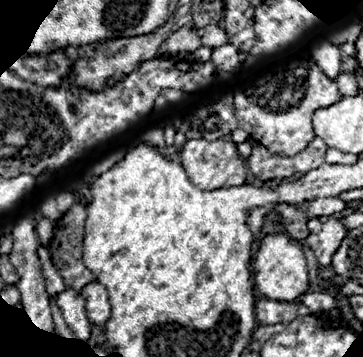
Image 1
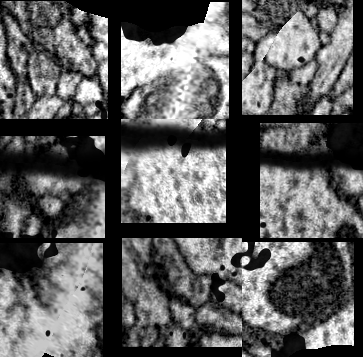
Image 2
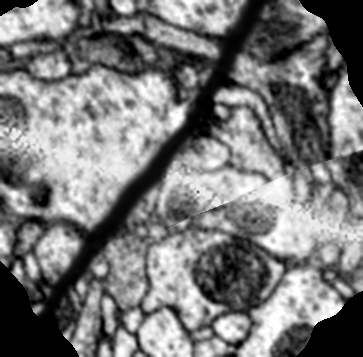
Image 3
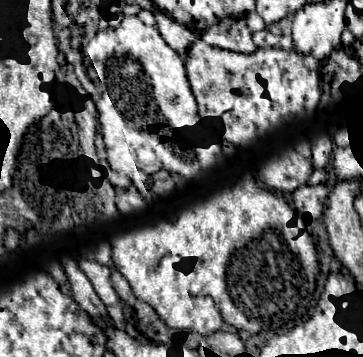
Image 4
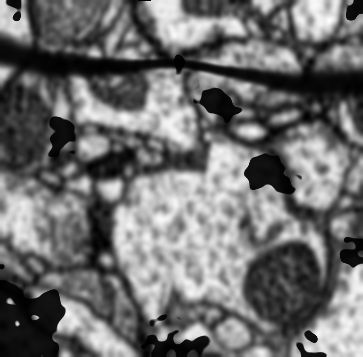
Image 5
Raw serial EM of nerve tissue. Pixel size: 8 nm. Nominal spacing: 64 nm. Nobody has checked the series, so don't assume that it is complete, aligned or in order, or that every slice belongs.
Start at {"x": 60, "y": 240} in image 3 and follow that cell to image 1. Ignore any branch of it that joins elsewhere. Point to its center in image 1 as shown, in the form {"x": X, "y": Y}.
{"x": 281, "y": 270}

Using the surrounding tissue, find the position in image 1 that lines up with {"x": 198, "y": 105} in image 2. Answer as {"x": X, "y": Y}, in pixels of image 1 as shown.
{"x": 277, "y": 96}

